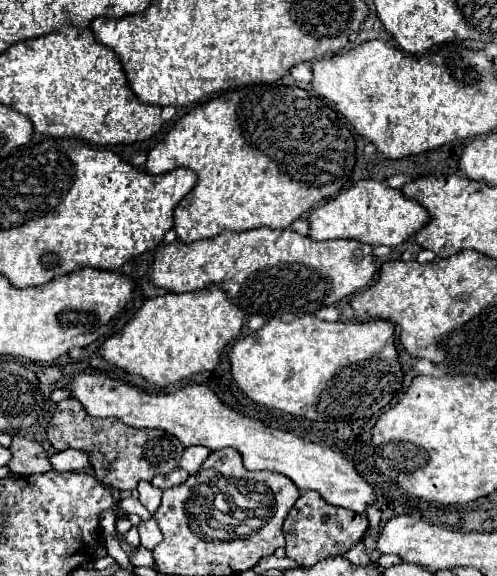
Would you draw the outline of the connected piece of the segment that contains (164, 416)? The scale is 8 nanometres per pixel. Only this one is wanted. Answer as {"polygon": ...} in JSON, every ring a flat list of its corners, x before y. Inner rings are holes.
{"polygon":[[79,374,67,384,67,388,71,388,71,394,91,416,117,416,133,428,161,428,181,440,183,446,201,444,211,450,235,448,247,470,279,472,291,478,299,490,315,490,333,506,365,514,365,508,375,504,373,488,357,474,355,466,345,460,341,452,323,444,303,442,289,432,241,416,227,408,207,386,193,384,171,394,149,394,103,374]]}

